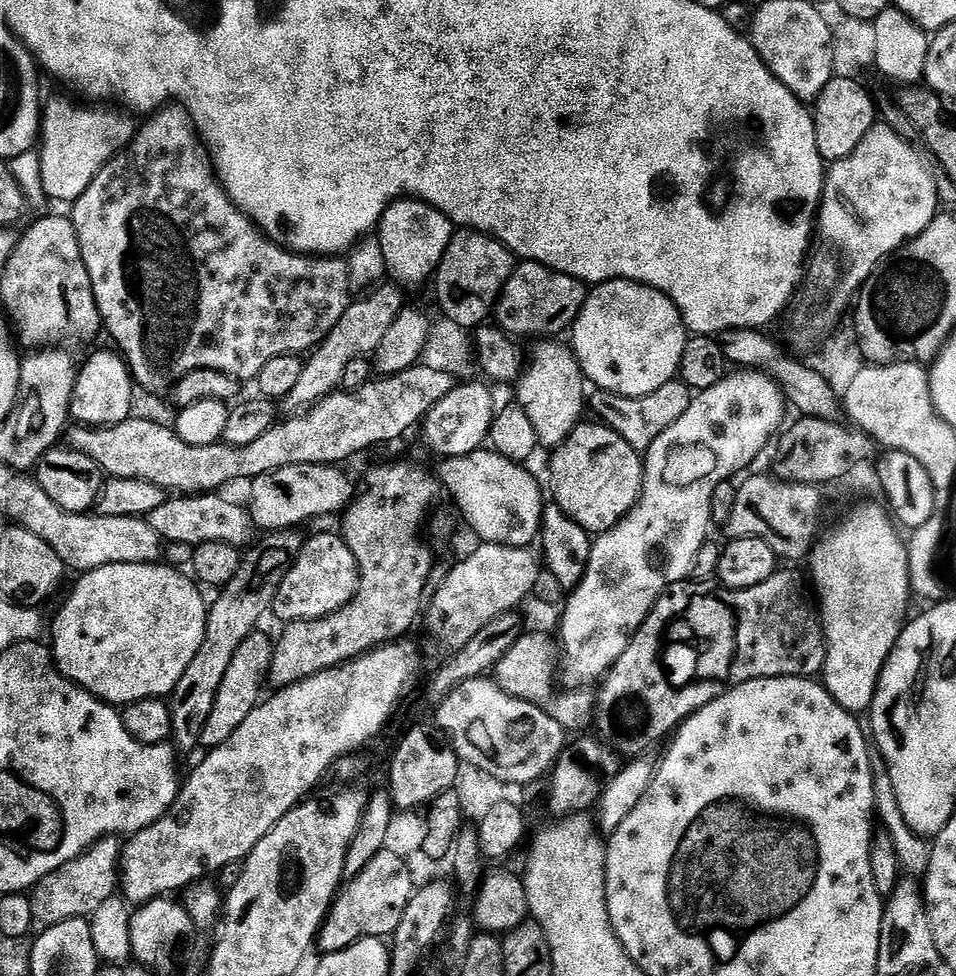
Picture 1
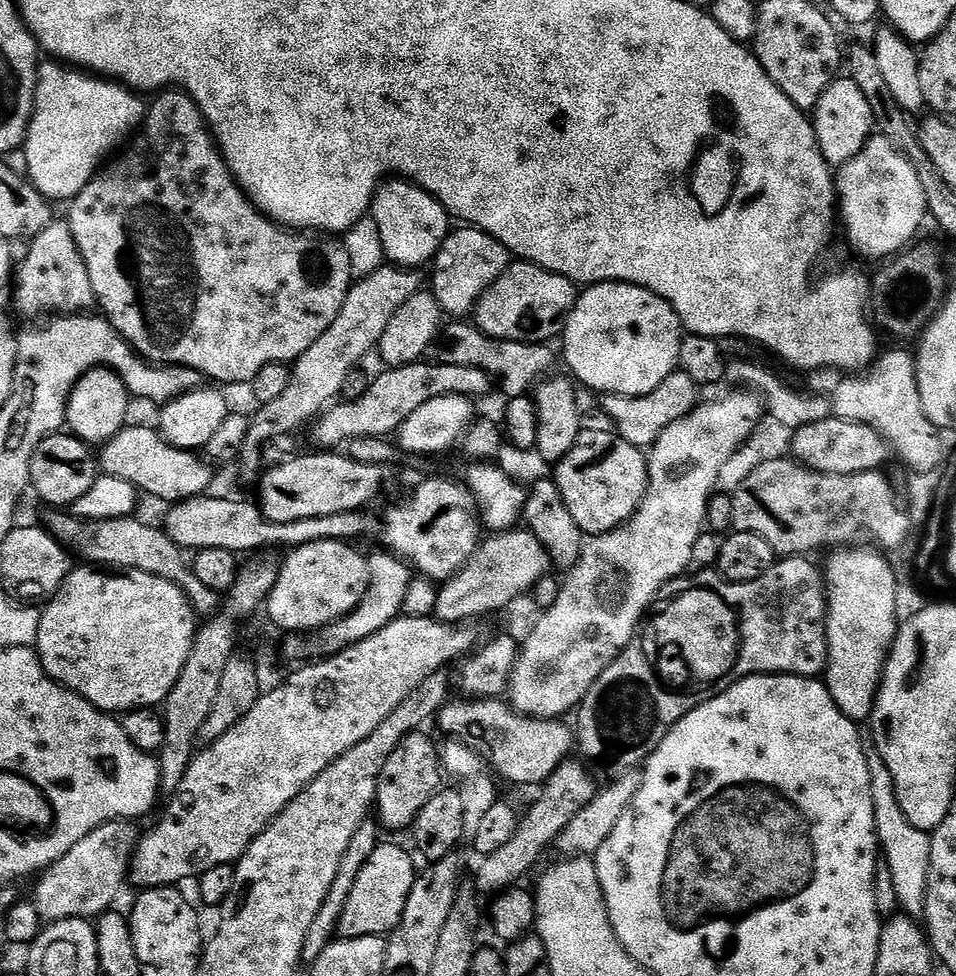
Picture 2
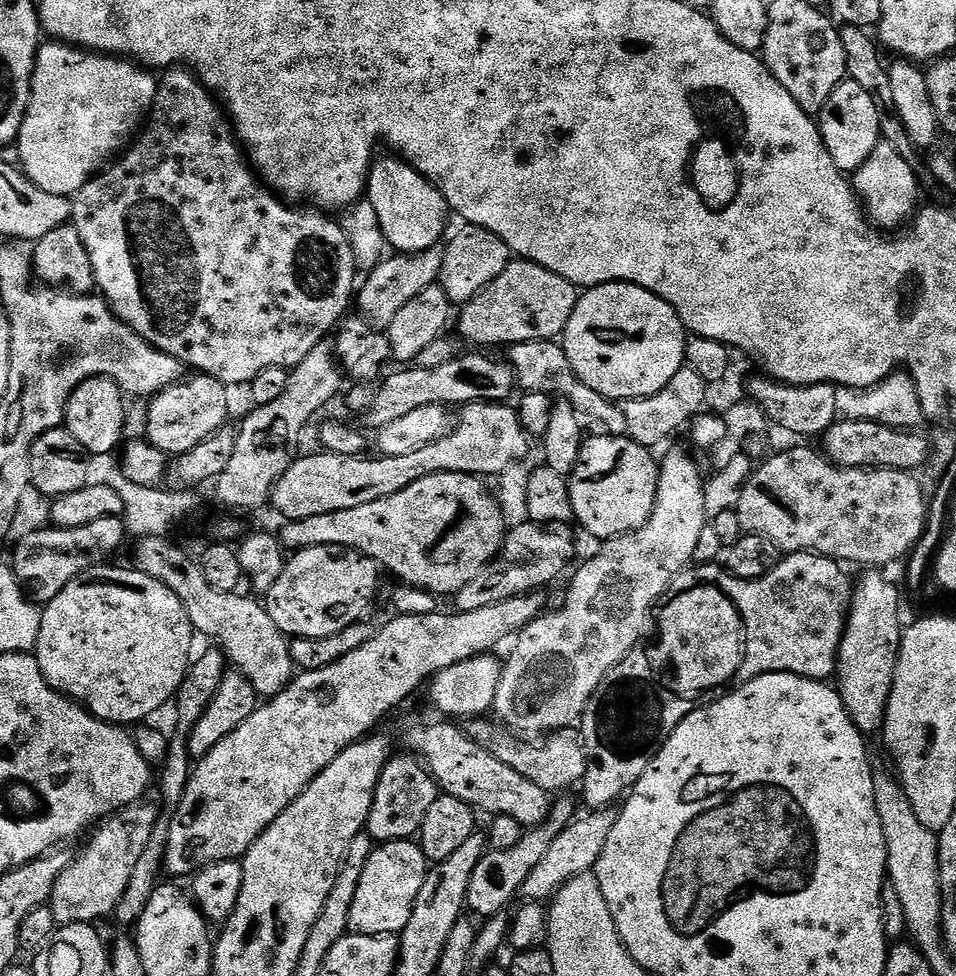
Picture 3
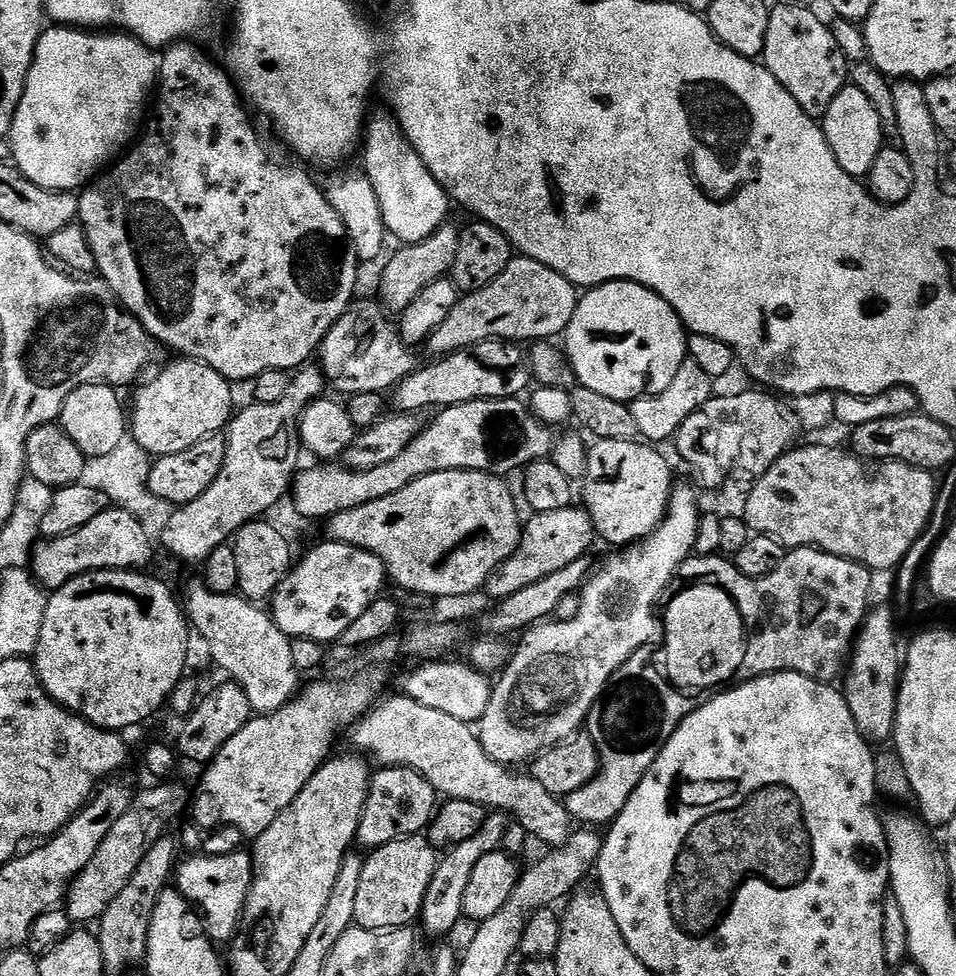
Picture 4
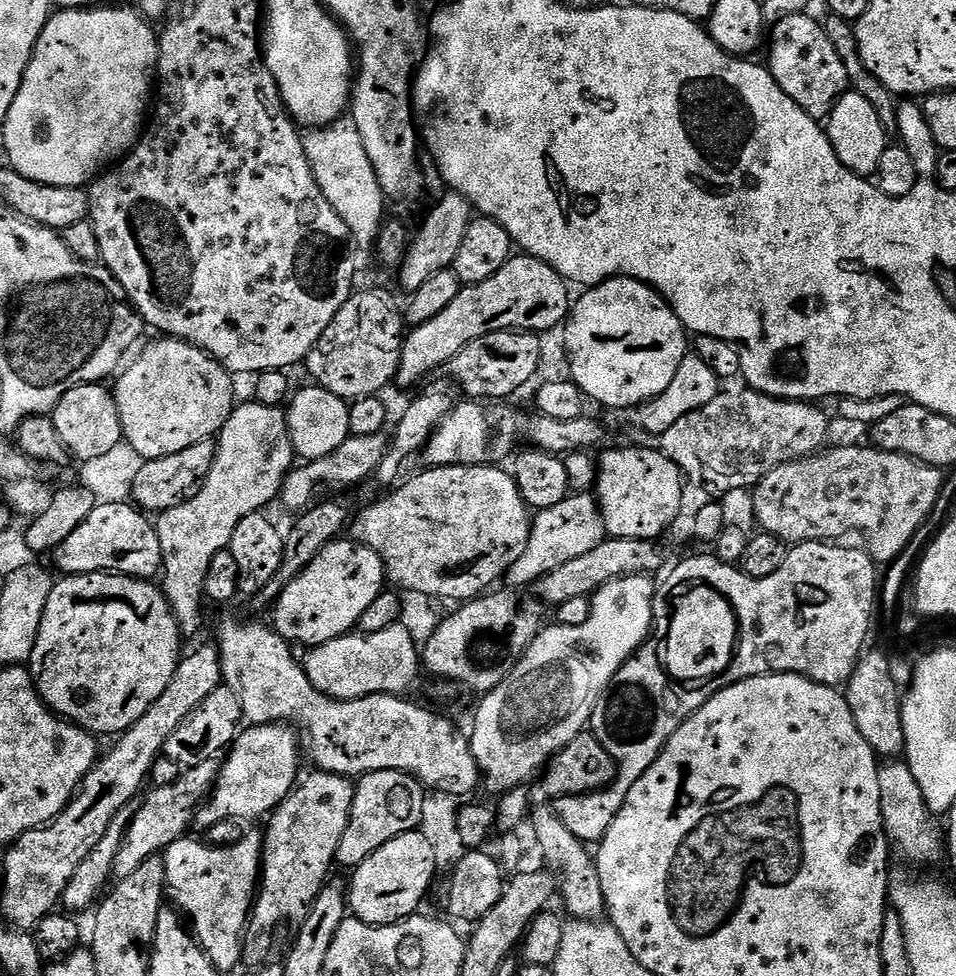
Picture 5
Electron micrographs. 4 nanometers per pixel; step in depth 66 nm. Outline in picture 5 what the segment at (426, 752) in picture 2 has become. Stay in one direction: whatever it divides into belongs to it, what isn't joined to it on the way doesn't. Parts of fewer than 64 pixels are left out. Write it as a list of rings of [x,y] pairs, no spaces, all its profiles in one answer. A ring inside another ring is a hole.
[[[382,770],[361,776],[355,789],[352,813],[335,858],[335,863],[339,867],[341,864],[342,867],[348,868],[347,870],[355,870],[359,864],[366,862],[366,858],[370,858],[370,854],[374,854],[378,846],[386,846],[390,838],[398,838],[398,834],[417,831],[426,795],[426,789],[419,780],[405,772],[394,770]]]

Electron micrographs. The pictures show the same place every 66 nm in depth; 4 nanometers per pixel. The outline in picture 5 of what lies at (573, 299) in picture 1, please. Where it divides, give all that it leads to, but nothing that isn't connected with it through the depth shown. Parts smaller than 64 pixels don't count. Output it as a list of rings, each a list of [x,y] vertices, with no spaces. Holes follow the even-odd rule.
[[[527,254],[513,255],[512,259],[504,263],[502,270],[498,270],[498,274],[490,274],[490,278],[486,278],[486,282],[461,287],[458,298],[454,298],[454,302],[450,302],[450,306],[446,306],[446,310],[442,310],[442,314],[434,314],[434,318],[430,318],[430,322],[415,325],[405,335],[395,383],[401,384],[404,388],[418,383],[427,372],[447,366],[454,358],[454,354],[458,354],[458,350],[462,350],[462,346],[466,346],[466,342],[474,342],[474,338],[482,338],[486,334],[513,330],[545,334],[544,332],[550,331],[551,328],[559,329],[570,315],[568,291],[570,291],[568,281],[563,280],[546,262]]]

